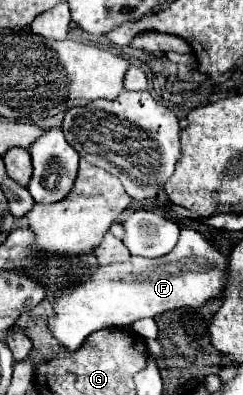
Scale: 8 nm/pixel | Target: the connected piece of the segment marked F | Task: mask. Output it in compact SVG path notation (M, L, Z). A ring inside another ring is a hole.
M185 227L181 229L175 249L165 257L131 257L123 263L99 265L81 285L61 289L61 293L53 297L55 315L47 317L47 327L65 351L75 353L93 331L115 329L179 307L199 307L217 297L227 287L227 265L227 257L205 241L201 233Z

